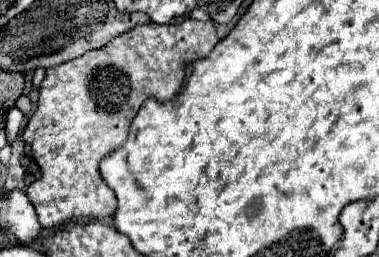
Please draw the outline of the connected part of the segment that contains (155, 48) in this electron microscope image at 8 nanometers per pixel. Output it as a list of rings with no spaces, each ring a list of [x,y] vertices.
[[[186,18],[168,26],[150,22],[120,34],[114,42],[108,42],[100,50],[90,50],[80,58],[46,70],[38,106],[22,132],[22,138],[32,146],[32,158],[42,172],[42,178],[26,188],[26,196],[34,204],[42,226],[60,228],[78,218],[110,220],[114,216],[116,196],[114,190],[104,182],[104,178],[100,178],[100,160],[126,142],[130,124],[138,114],[142,102],[152,94],[162,102],[174,98],[184,80],[184,64],[208,56],[216,42],[216,28],[210,20],[200,22],[194,18]]]

